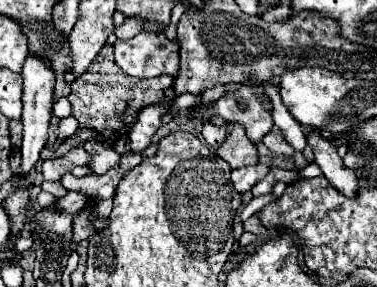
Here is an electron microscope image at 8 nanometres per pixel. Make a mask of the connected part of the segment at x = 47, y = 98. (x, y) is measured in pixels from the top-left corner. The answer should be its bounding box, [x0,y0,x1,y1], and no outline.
[17,56,55,180]

